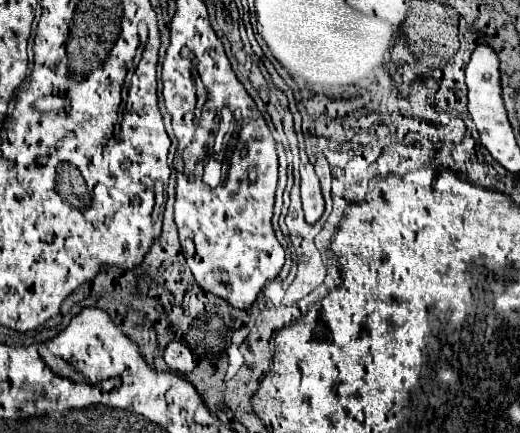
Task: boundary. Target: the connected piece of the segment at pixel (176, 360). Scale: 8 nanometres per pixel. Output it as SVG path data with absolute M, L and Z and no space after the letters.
M171 342L165 350L165 362L175 372L191 372L193 370L193 356L181 342Z

